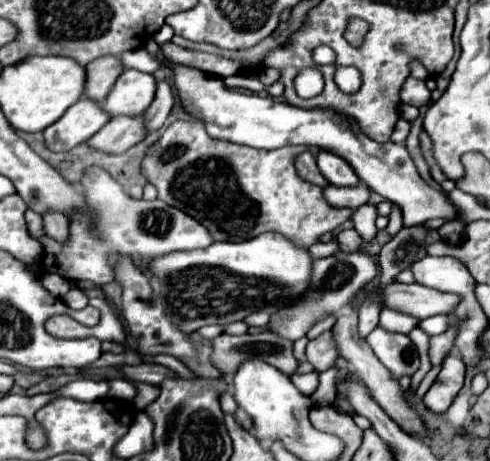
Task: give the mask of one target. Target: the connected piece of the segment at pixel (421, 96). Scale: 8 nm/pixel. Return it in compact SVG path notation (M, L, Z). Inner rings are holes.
M409 77L401 85L399 97L401 97L401 103L407 103L407 105L413 105L413 107L423 107L431 99L431 91L425 87L425 81Z

